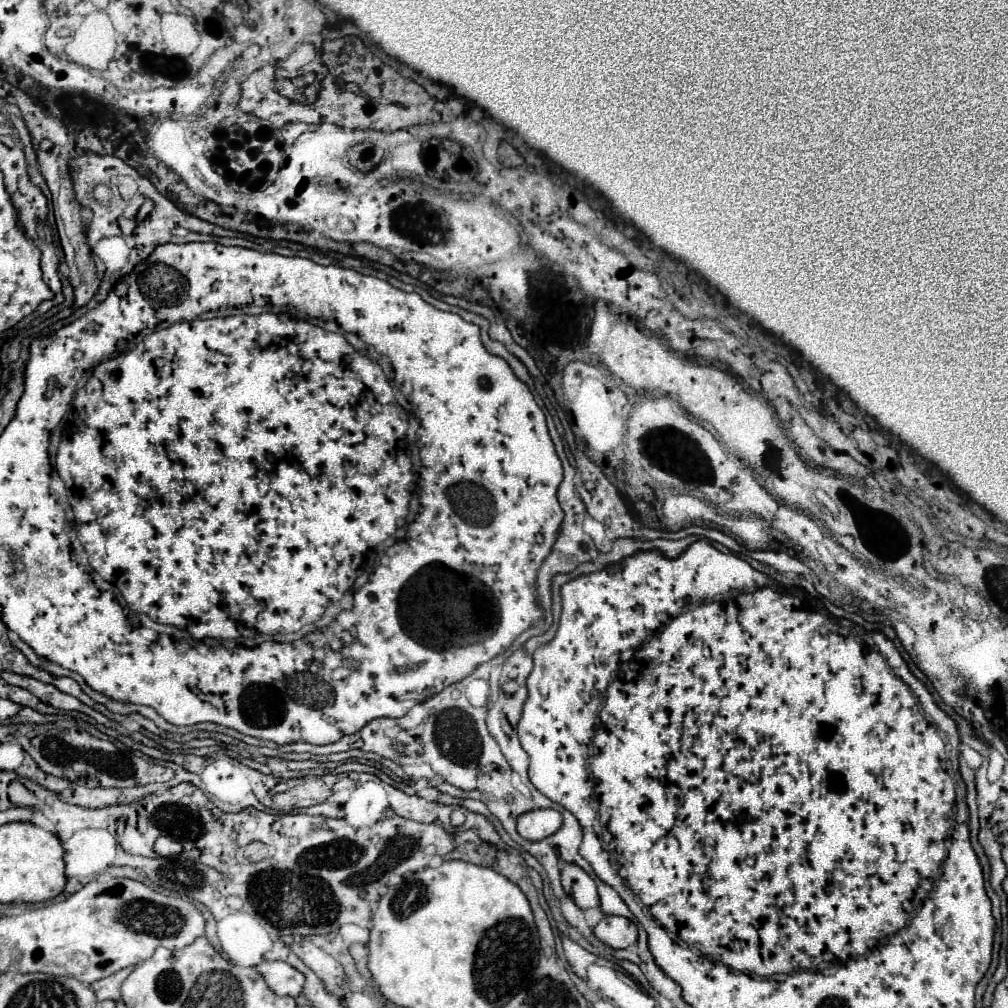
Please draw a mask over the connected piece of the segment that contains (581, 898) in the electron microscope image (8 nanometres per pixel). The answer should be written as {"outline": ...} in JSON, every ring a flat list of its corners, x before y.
{"outline":[[576,864,562,866,562,886,564,886,564,892,576,902,580,910,600,906,600,898,598,898,594,880]]}

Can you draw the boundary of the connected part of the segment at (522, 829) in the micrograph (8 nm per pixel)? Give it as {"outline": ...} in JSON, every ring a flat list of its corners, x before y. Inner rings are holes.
{"outline":[[532,810,518,818,518,834,538,842,552,836,562,826,562,814,556,810]]}

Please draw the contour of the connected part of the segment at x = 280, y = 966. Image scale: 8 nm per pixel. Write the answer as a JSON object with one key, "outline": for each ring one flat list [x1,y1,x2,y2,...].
{"outline":[[260,962,260,966,256,966,256,972,266,980,266,986,278,996,296,998,302,992,304,976,286,962]]}

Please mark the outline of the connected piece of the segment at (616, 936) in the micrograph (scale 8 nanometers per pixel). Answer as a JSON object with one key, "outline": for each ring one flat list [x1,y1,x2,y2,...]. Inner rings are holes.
{"outline":[[604,916,602,922,594,928,594,934,610,948,628,948,636,944,638,938,636,924,622,916]]}

